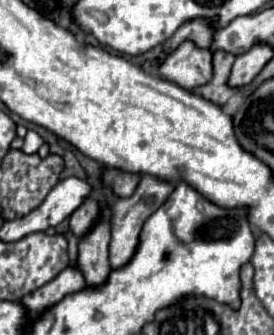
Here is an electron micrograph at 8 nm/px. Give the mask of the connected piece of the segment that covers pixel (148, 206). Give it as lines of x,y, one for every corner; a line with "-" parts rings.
144,175
136,187
136,191
126,197
126,199
118,199
112,209
110,209
110,229
112,229
112,239
110,239
110,267
116,271
120,267
124,267
126,263
130,263
130,259
134,257
138,243
140,243
140,231
144,221
168,199
168,195
172,193
174,185
160,181
156,177

